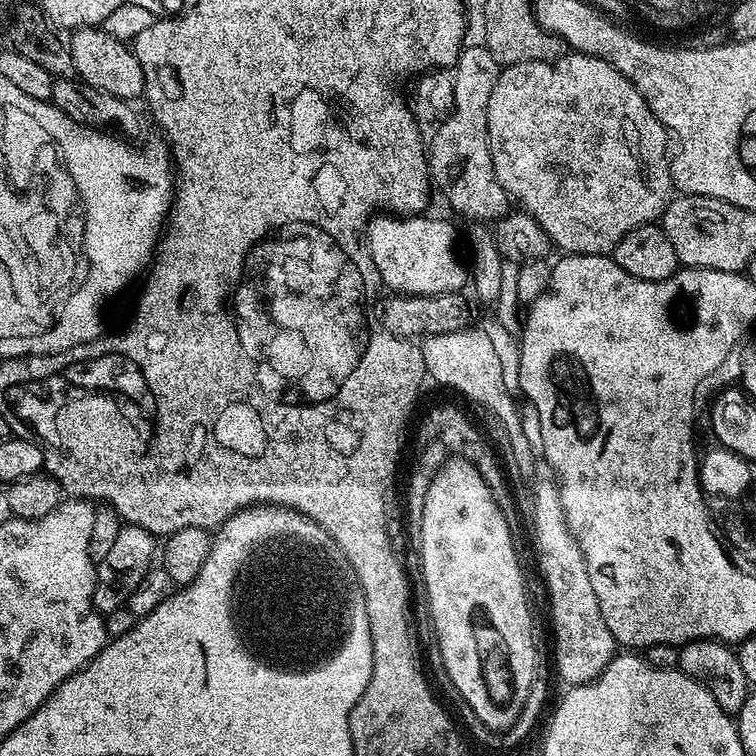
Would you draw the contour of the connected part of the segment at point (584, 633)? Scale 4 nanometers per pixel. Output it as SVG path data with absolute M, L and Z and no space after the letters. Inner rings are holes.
M548 477L548 479L546 478L542 478L540 479L534 486L534 492L532 494L533 498L532 498L532 522L534 524L534 544L536 546L536 554L538 556L538 566L540 568L540 572L544 578L544 582L548 588L548 594L550 596L550 616L552 618L552 626L554 628L554 654L552 653L552 660L554 663L554 668L555 668L555 662L556 662L556 668L558 670L558 674L559 676L566 682L565 685L568 686L575 686L577 684L588 684L590 681L592 680L596 680L597 677L600 676L602 670L605 669L605 666L609 664L609 662L613 659L613 657L616 655L616 651L618 648L617 642L616 640L613 638L613 635L610 634L610 628L606 625L606 620L604 617L602 617L602 610L599 609L599 605L598 605L598 600L595 597L595 593L594 593L594 586L591 585L590 583L590 574L587 573L586 571L586 562L585 562L585 556L582 554L582 550L581 548L578 546L577 544L577 540L575 538L573 538L573 534L571 532L571 530L569 529L569 524L567 522L565 522L565 511L562 510L562 502L561 502L561 496L560 496L560 490L559 490L559 485L556 484L556 482L553 479L550 479Z

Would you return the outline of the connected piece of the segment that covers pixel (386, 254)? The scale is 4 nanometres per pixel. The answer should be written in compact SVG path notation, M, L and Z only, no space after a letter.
M377 214L368 221L366 247L380 275L381 285L406 296L438 296L459 293L466 284L466 264L456 253L456 232L444 220L431 220L428 214L401 218Z

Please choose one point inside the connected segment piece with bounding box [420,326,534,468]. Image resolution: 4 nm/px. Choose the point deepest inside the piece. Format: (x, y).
(467, 360)

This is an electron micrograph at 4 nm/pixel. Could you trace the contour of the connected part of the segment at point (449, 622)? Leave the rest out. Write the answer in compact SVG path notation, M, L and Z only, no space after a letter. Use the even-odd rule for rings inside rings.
M449 458L438 470L437 476L430 484L429 494L426 496L425 513L421 520L421 542L418 549L420 555L420 572L424 575L424 592L428 595L427 615L431 621L431 631L434 633L434 641L441 650L442 662L445 664L450 682L458 690L458 694L469 703L469 706L478 718L484 723L485 727L493 733L507 733L508 729L522 713L523 703L526 696L530 693L531 683L535 680L536 640L532 637L532 612L528 609L528 592L524 589L524 580L520 577L520 560L516 557L516 544L512 541L513 525L502 518L502 510L498 510L498 502L490 494L490 486L478 474L478 470L469 460L459 458Z

